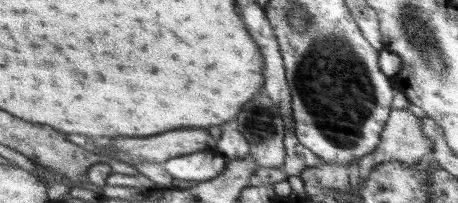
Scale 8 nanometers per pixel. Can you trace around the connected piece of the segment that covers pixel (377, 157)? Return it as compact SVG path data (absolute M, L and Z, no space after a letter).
M407 108L394 109L394 112L390 113L389 122L381 133L381 143L377 145L374 152L359 160L361 182L371 174L372 169L390 161L400 163L400 165L417 165L422 157L430 153L433 148L433 141L425 133L422 133L420 119Z

